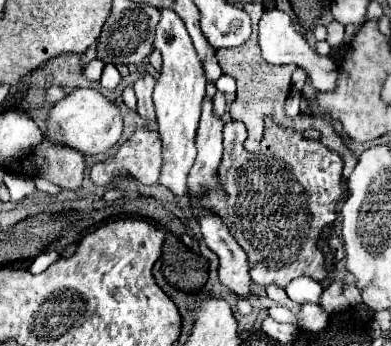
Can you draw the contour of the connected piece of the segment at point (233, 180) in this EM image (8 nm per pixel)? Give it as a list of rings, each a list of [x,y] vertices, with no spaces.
[[[271,116],[265,118],[265,134],[257,152],[247,152],[243,148],[243,140],[247,138],[247,130],[243,122],[229,122],[223,128],[223,158],[217,168],[217,178],[221,182],[221,190],[207,190],[197,202],[191,204],[195,220],[199,220],[201,210],[211,210],[215,216],[223,220],[229,228],[231,236],[249,256],[251,278],[255,284],[269,286],[277,284],[285,288],[293,278],[311,276],[317,282],[327,278],[323,252],[317,248],[319,236],[323,228],[335,220],[337,204],[341,202],[341,194],[347,196],[341,180],[343,180],[343,160],[333,150],[325,148],[317,140],[307,140],[303,132],[285,128],[277,124]]]

